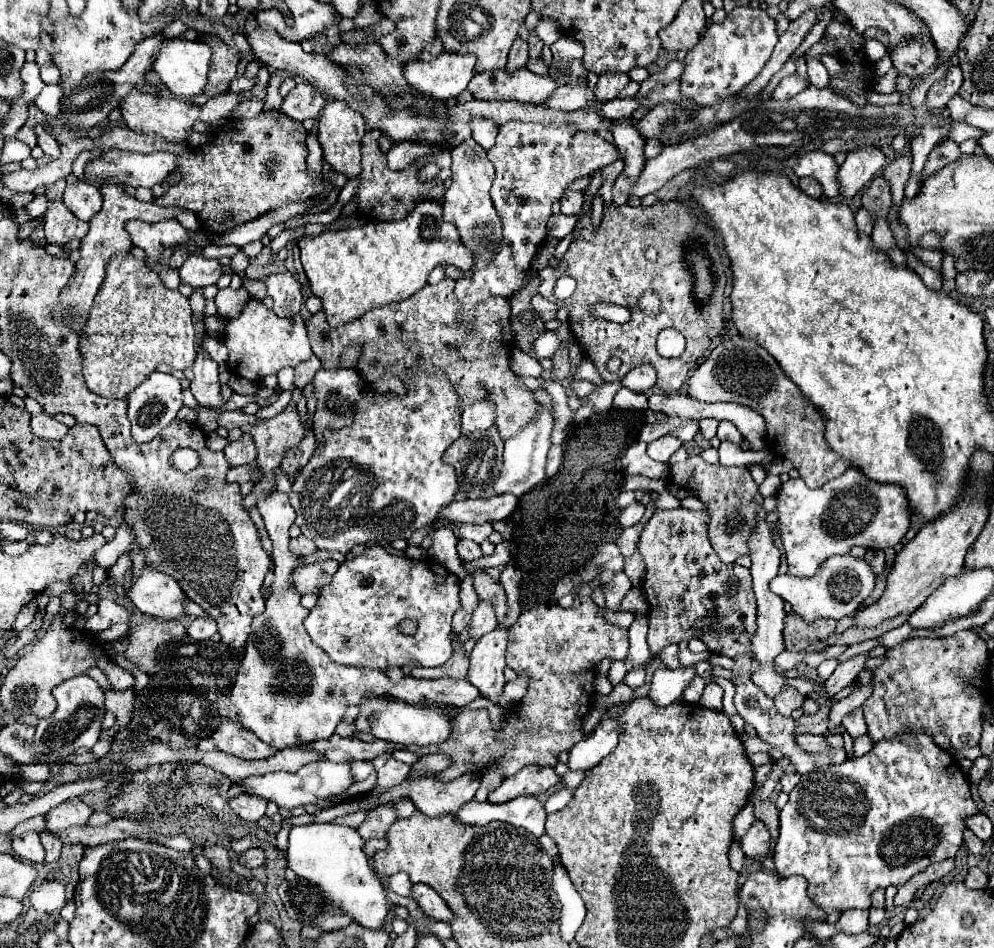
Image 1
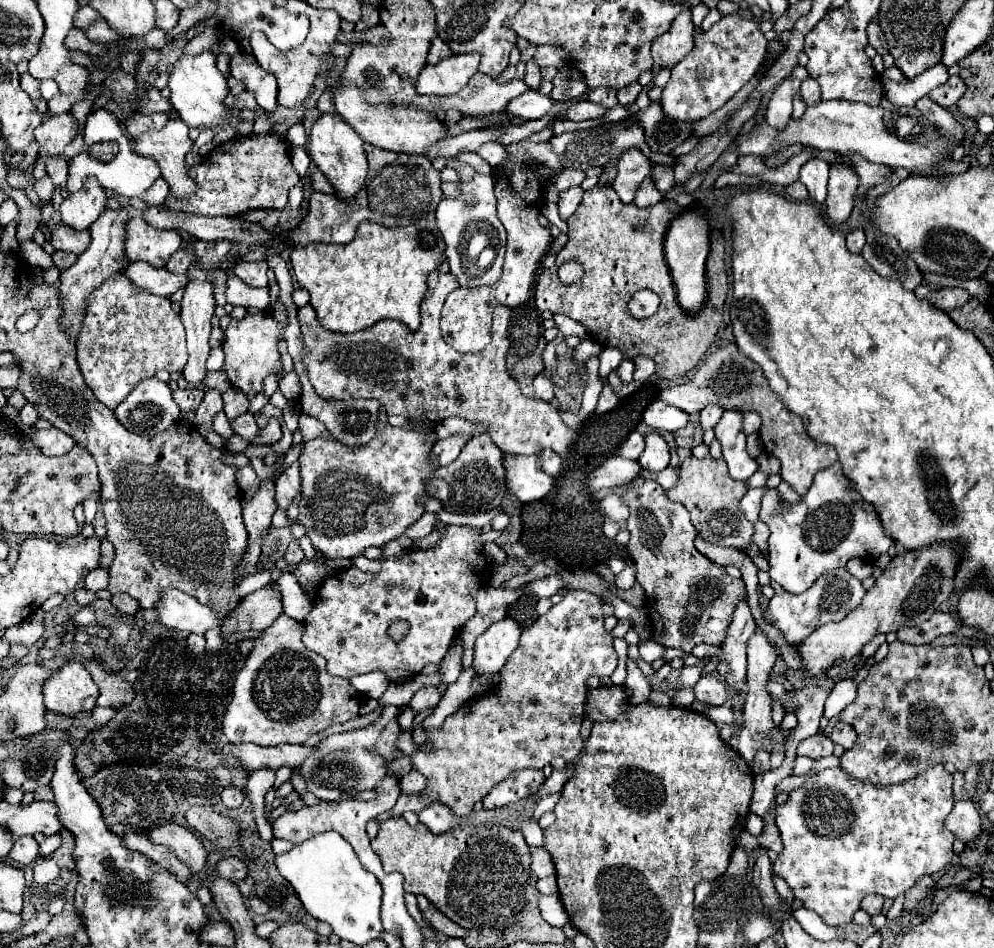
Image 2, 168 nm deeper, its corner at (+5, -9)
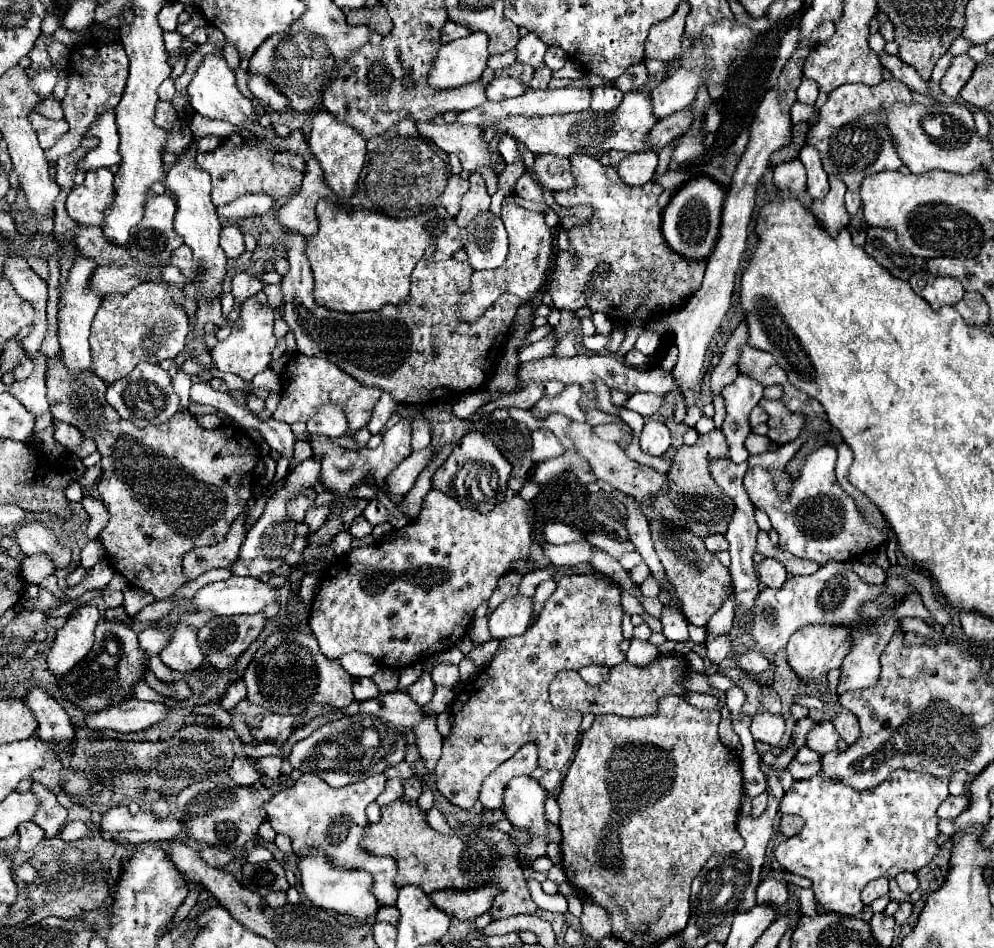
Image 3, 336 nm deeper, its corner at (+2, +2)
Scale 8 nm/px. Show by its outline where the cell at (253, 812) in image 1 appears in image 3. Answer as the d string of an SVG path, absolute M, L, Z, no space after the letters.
M234 758L230 768L228 768L228 774L232 776L232 780L238 784L238 786L252 786L254 782L260 780L260 774L258 770L254 768L254 762L250 758Z

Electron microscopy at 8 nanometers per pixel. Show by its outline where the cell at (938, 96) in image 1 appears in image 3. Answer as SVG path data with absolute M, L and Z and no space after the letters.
M968 54L956 56L956 58L952 60L952 66L948 68L948 72L944 74L944 78L942 78L942 82L940 82L942 92L944 92L946 96L956 98L956 96L960 94L962 86L970 80L974 68L976 68L976 62L974 62Z

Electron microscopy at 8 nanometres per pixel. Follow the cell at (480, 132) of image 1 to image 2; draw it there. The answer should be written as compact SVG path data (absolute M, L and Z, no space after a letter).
M485 143L483 147L479 147L477 155L483 157L489 165L497 167L497 165L501 165L501 159L503 159L503 145L499 145L499 143Z

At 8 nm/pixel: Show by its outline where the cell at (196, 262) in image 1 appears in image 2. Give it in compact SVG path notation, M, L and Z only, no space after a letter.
M131 263L125 271L123 271L139 289L147 289L153 295L161 295L161 297L171 297L175 291L187 287L189 275L177 275L171 273L167 269L155 269L149 263Z

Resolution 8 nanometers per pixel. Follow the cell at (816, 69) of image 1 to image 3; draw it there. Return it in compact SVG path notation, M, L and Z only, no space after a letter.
M804 78L796 94L798 94L798 102L802 102L802 104L812 104L812 106L814 106L814 102L816 102L816 98L818 98L818 86L816 86L814 80Z

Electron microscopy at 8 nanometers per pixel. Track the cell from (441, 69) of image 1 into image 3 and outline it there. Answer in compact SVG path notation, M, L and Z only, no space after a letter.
M472 32L466 38L442 44L430 70L428 84L438 90L458 88L480 80L488 60L488 36Z

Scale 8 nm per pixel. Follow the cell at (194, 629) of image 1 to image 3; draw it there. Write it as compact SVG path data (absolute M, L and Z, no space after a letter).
M184 626L176 630L172 644L162 652L162 662L178 672L192 672L202 664L202 660L204 654L198 646L196 632Z

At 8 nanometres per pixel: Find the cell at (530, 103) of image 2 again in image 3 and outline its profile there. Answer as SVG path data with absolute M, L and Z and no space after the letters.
M496 76L492 82L488 82L488 88L486 88L486 96L488 100L506 100L506 98L514 98L514 96L520 96L524 94L528 88L512 78L512 76Z

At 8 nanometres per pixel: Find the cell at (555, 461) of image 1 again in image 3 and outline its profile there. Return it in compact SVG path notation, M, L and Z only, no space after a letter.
M540 428L532 432L532 460L534 462L542 462L560 454L564 454L564 448L550 430Z

